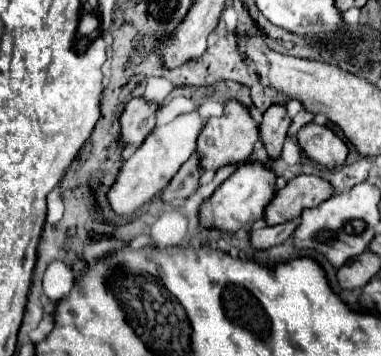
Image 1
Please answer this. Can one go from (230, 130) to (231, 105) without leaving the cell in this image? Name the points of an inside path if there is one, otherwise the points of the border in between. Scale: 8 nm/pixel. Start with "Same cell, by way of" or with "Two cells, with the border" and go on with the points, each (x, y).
Same cell, by way of (233, 118)

